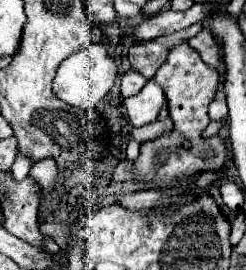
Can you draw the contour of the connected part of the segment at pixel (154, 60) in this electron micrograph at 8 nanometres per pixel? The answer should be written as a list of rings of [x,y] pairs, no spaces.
[[[195,23],[183,31],[177,31],[177,33],[171,33],[171,35],[163,35],[159,39],[151,39],[147,43],[133,43],[129,47],[129,63],[135,71],[139,71],[145,79],[151,79],[155,75],[155,71],[161,67],[161,63],[165,61],[167,53],[171,47],[187,41],[194,37],[202,29],[201,23]]]

